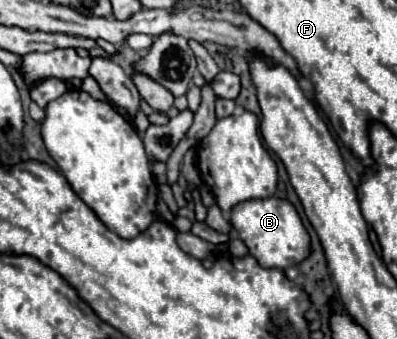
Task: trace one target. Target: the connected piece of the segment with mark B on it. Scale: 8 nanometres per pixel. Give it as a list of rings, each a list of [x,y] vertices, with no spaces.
[[[268,197],[268,199],[250,199],[244,203],[238,203],[232,209],[230,223],[238,231],[246,247],[250,249],[250,255],[258,259],[262,267],[288,269],[292,265],[298,265],[310,255],[310,237],[300,221],[298,211],[286,199]]]

